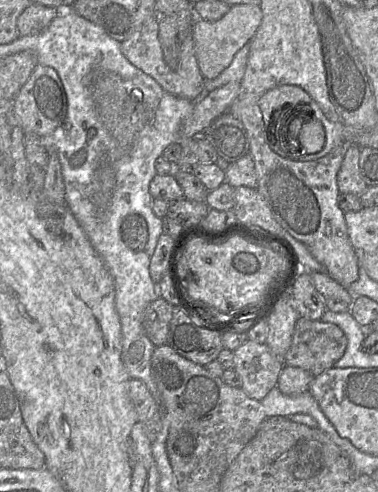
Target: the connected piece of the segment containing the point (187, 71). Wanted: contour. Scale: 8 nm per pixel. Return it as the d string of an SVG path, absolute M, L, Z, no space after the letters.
M156 16L147 19L138 30L120 44L121 51L129 62L151 76L166 92L189 101L197 100L202 94L205 78L199 68L192 34L187 36L181 45L179 63L176 67L170 67L164 60L159 39L159 19Z

